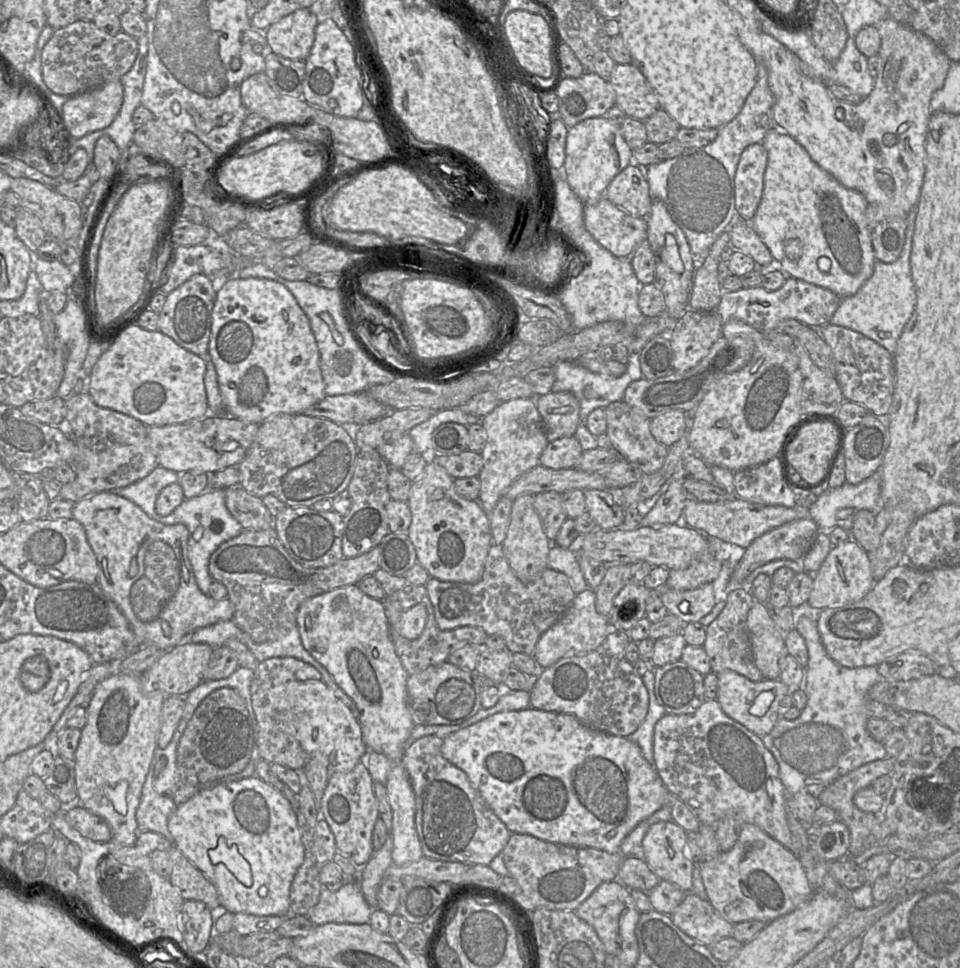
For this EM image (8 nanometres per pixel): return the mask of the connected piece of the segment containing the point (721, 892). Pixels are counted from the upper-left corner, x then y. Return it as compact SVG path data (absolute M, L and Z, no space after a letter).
M743 824L735 845L710 861L700 863L708 901L728 922L758 920L769 923L806 903L815 890L800 860L789 849L754 824Z

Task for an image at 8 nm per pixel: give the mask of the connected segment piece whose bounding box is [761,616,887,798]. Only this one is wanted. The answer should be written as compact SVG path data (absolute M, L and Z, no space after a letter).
M799 616L795 629L805 640L809 655L801 687L806 693L807 704L800 716L794 720L779 717L772 730L761 739L779 765L779 776L787 796L798 792L807 792L818 798L821 792L838 778L865 764L887 758L884 745L876 741L867 730L869 720L866 708L868 691L883 678L876 666L846 668L833 661L823 646L816 620L807 616Z

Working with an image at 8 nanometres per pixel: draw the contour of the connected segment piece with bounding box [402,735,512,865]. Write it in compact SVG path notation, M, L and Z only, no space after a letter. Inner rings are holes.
M422 736L405 749L402 757L415 794L415 825L423 855L432 860L489 865L512 833L472 786L467 774L443 757L442 744L442 738Z

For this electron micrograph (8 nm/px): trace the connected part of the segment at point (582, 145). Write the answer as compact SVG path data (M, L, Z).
M598 116L568 127L565 162L560 174L584 205L596 204L603 198L611 181L634 162L632 150L627 145L620 126L621 124Z

